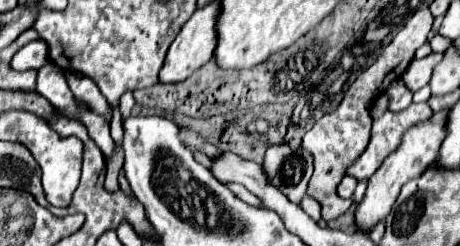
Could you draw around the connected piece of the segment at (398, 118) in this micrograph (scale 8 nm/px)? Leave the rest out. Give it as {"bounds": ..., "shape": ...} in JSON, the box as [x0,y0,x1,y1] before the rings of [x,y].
{"bounds":[345,103,433,181],"shape":[[[413,103],[399,113],[383,113],[379,119],[373,119],[371,141],[363,155],[355,159],[355,163],[351,163],[345,175],[355,177],[357,181],[369,181],[383,159],[399,147],[403,133],[415,123],[429,119],[431,113],[433,111],[427,103]]]}

